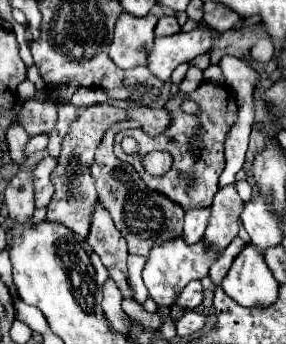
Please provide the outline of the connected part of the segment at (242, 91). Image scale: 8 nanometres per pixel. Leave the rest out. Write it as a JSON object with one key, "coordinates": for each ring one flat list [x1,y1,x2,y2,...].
{"coordinates":[[223,56,219,66,239,108,237,120,229,128,225,142,245,142,245,134,249,136,253,126,253,88,257,86,257,72,235,56]]}

